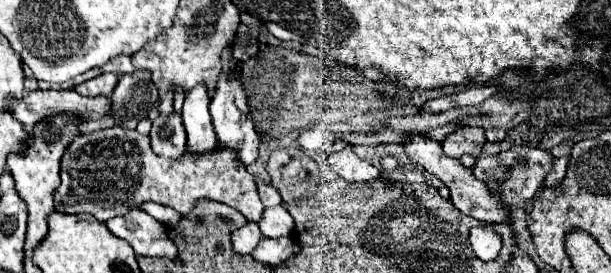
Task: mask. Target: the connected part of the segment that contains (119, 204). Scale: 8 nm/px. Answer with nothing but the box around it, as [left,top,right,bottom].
[54,125,264,223]

